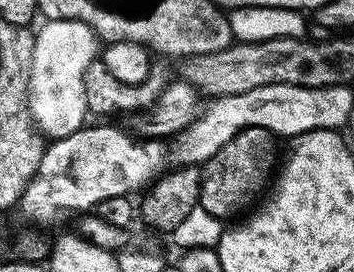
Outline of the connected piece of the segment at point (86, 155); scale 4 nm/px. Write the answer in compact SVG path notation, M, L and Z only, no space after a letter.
M90 126L56 139L46 147L37 175L40 181L49 183L49 195L43 197L32 191L21 197L17 208L29 221L26 223L45 228L41 226L51 225L66 209L87 212L107 199L126 197L133 192L130 189L142 191L166 169L167 158L171 156L166 141L146 137L135 139L113 126Z

